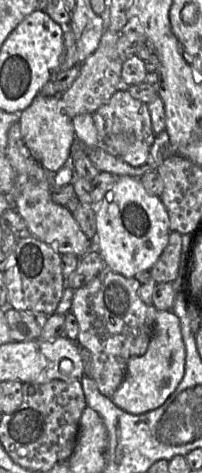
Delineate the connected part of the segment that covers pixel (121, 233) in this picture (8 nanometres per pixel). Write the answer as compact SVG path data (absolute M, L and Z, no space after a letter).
M117 176L114 185L96 206L96 250L105 266L127 278L150 271L168 244L169 216L160 197L146 192L139 178Z

